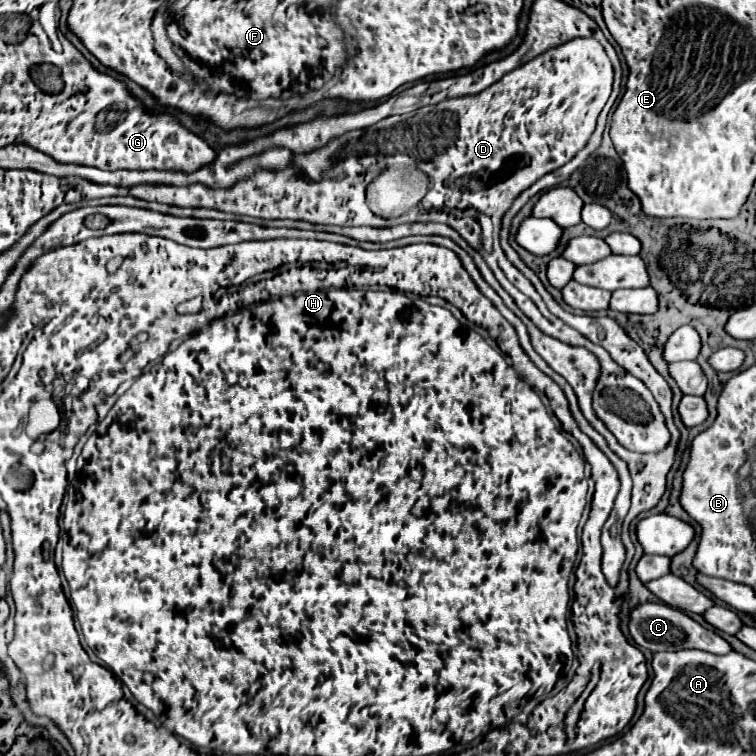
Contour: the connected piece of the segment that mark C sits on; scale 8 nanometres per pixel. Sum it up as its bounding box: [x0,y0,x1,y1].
[629,603,731,655]

